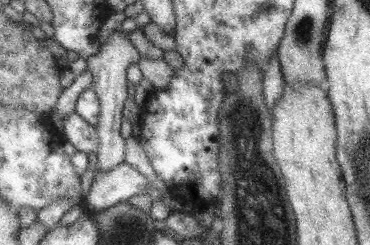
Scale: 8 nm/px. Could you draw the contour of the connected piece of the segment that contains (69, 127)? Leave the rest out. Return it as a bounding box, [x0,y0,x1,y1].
[63,111,99,153]

